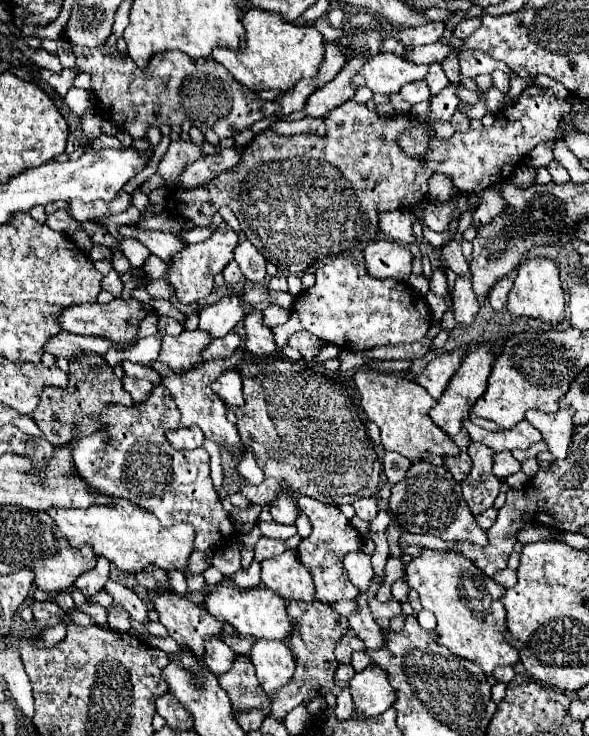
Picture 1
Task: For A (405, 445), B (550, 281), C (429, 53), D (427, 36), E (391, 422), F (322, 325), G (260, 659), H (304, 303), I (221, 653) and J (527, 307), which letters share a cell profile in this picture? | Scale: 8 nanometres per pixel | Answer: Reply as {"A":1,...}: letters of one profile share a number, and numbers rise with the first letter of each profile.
{"A":1,"B":2,"C":3,"D":4,"E":1,"F":5,"G":6,"H":5,"I":7,"J":2}

